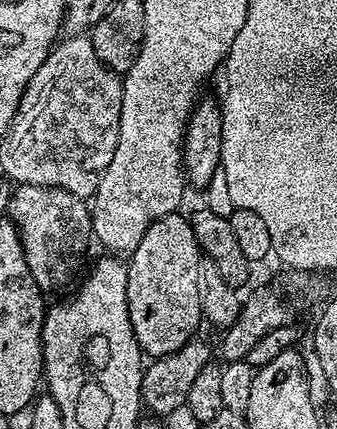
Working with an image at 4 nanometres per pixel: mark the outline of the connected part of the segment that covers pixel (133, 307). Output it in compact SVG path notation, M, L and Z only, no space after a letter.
M182 213L165 215L160 217L144 233L142 243L136 245L136 249L128 257L126 276L128 277L128 313L132 321L134 336L138 342L138 348L143 356L151 360L164 358L168 354L174 354L190 340L195 338L198 323L203 322L202 306L200 305L200 293L202 287L198 283L198 270L202 264L198 242L192 233L192 225L189 218Z

